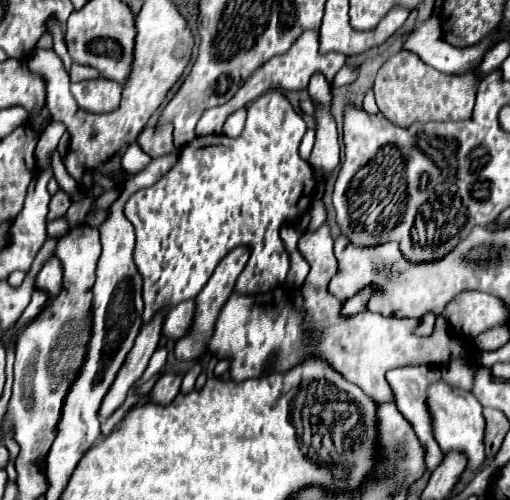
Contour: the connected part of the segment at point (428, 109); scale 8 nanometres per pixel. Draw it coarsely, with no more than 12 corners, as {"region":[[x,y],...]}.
{"region":[[402,50],[373,93],[399,127],[461,121],[475,105],[477,69],[445,75]]}

